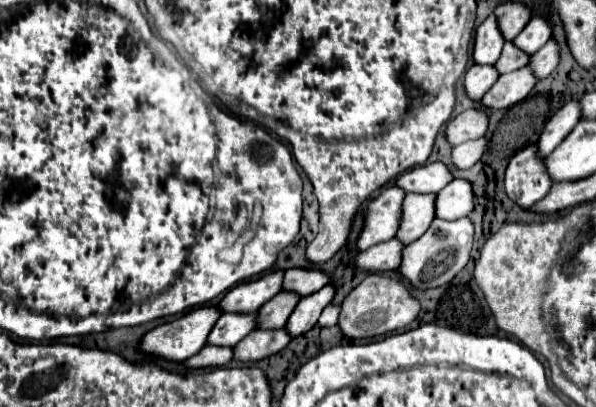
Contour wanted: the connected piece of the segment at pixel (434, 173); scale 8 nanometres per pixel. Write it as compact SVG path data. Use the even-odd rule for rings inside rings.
M429 163L415 169L405 171L401 177L395 179L395 185L399 189L405 189L405 193L437 193L441 191L449 181L451 173L443 163Z

